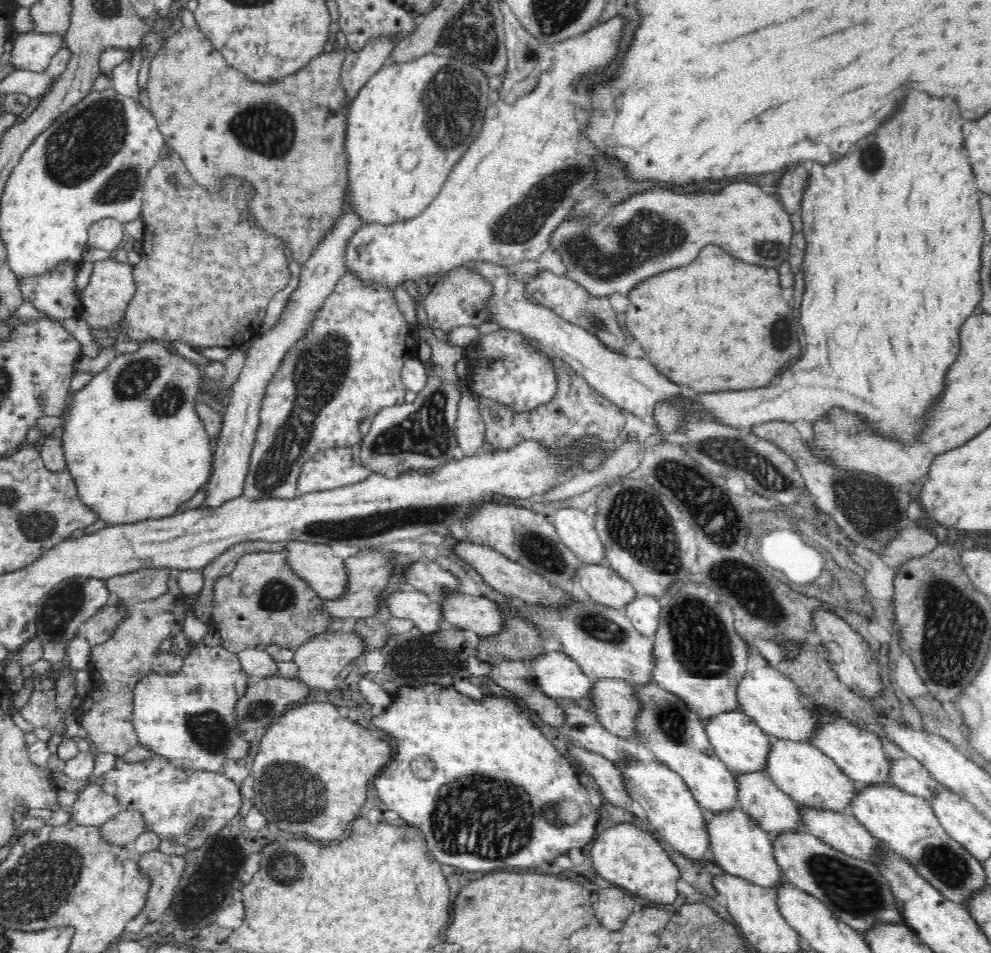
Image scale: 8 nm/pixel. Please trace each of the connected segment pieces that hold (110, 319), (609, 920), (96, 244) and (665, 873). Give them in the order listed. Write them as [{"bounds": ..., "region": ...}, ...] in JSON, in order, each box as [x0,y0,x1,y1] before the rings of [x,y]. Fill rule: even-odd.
[{"bounds":[79,256,135,329],"region":[[[112,256],[94,263],[90,280],[81,291],[81,309],[79,312],[90,329],[95,327],[109,328],[124,318],[128,301],[135,291],[132,269],[130,263],[118,262],[112,259]]]},{"bounds":[594,888,634,930],"region":[[[602,888],[596,892],[594,914],[596,921],[602,923],[607,929],[620,930],[627,916],[634,908],[634,898],[622,892],[620,888]]]},{"bounds":[87,218,124,254],"region":[[[106,218],[94,221],[87,228],[87,246],[114,254],[114,251],[120,248],[124,236],[123,232],[124,225],[115,219]]]},{"bounds":[590,824,681,904],"region":[[[618,824],[604,830],[592,844],[590,856],[596,872],[640,896],[646,902],[672,904],[677,896],[677,882],[681,878],[679,868],[650,832],[642,832],[630,824]]]}]

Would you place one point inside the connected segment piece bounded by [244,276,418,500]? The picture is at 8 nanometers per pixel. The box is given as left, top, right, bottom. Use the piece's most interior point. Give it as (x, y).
(347, 367)

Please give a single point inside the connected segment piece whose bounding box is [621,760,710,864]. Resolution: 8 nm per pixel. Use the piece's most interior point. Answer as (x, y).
(672, 810)

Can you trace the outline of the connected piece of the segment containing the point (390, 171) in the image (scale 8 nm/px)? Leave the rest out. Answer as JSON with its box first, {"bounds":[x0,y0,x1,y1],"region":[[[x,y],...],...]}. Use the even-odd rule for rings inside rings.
{"bounds":[346,54,488,226],"region":[[[426,54],[412,62],[383,65],[346,105],[346,206],[364,225],[390,226],[416,218],[440,192],[450,169],[478,136],[488,100],[488,78],[460,60]]]}

